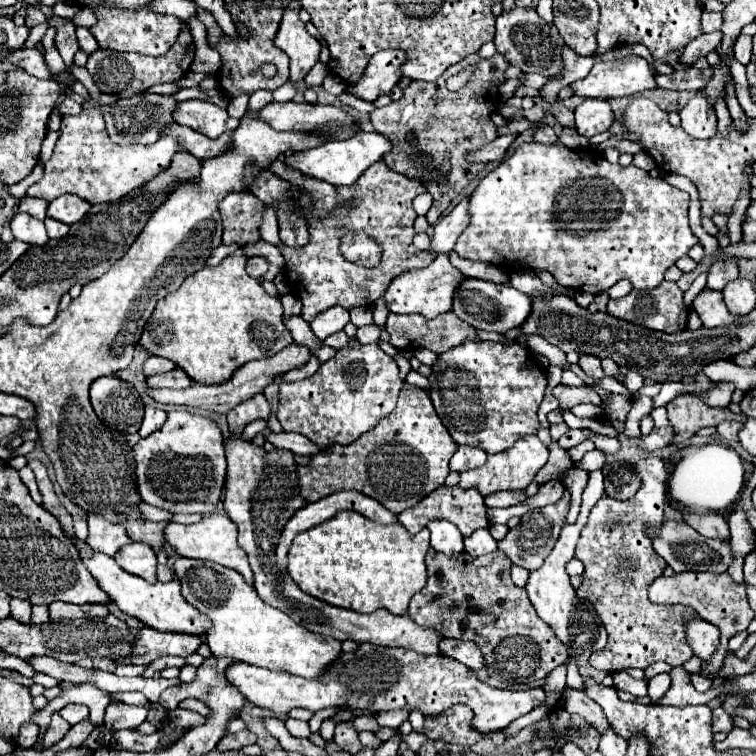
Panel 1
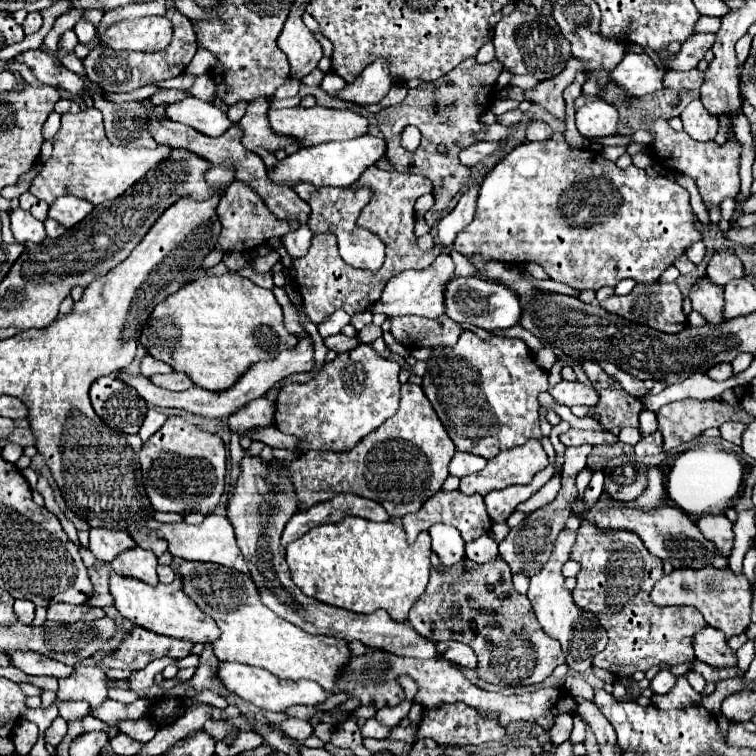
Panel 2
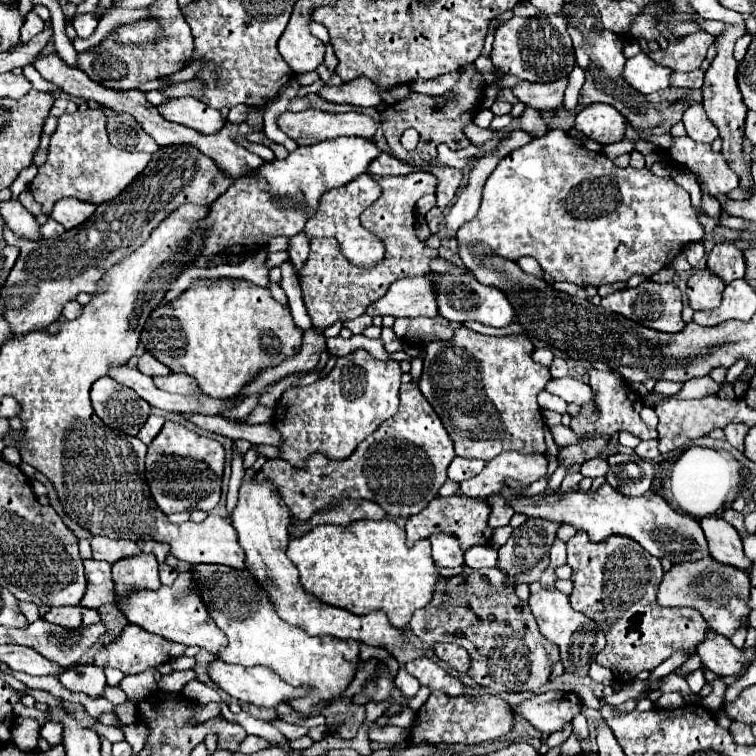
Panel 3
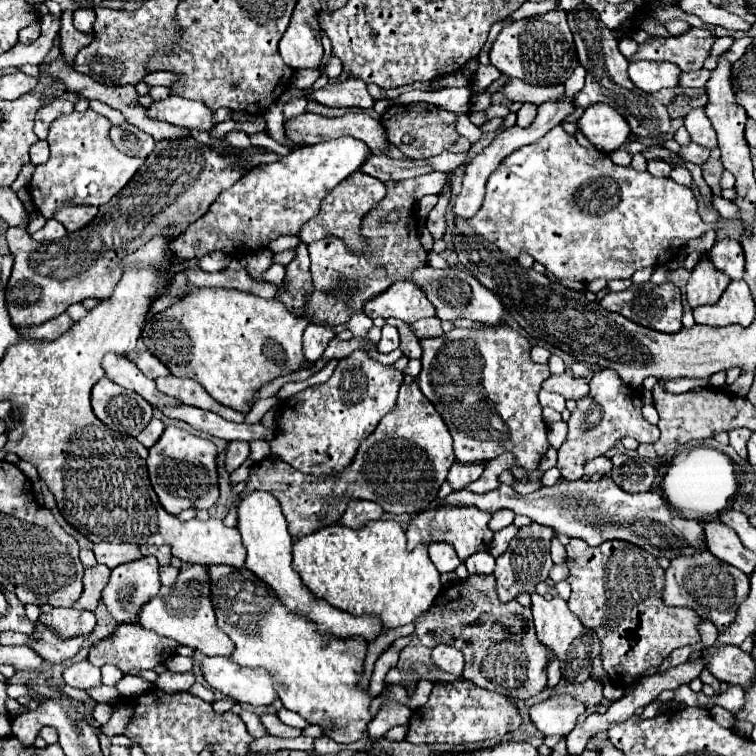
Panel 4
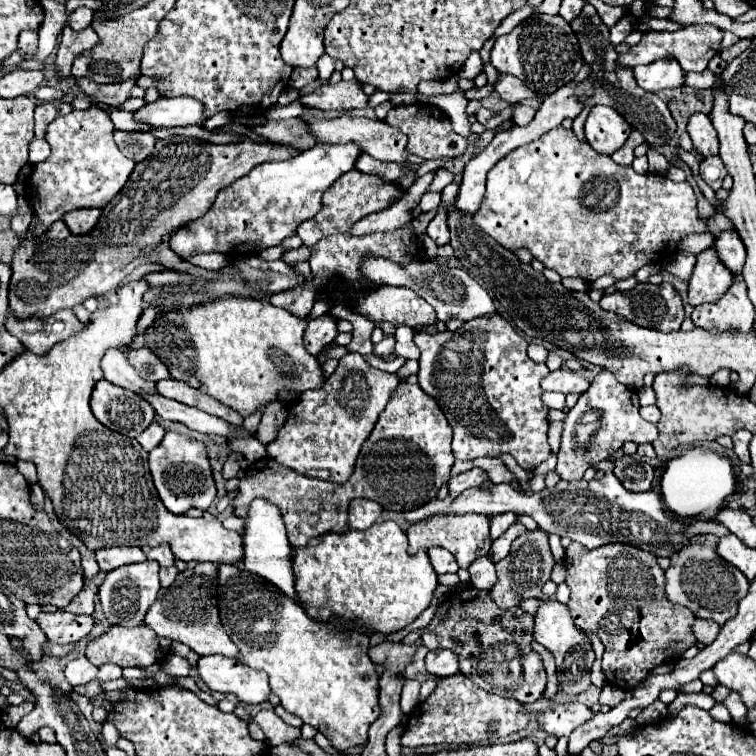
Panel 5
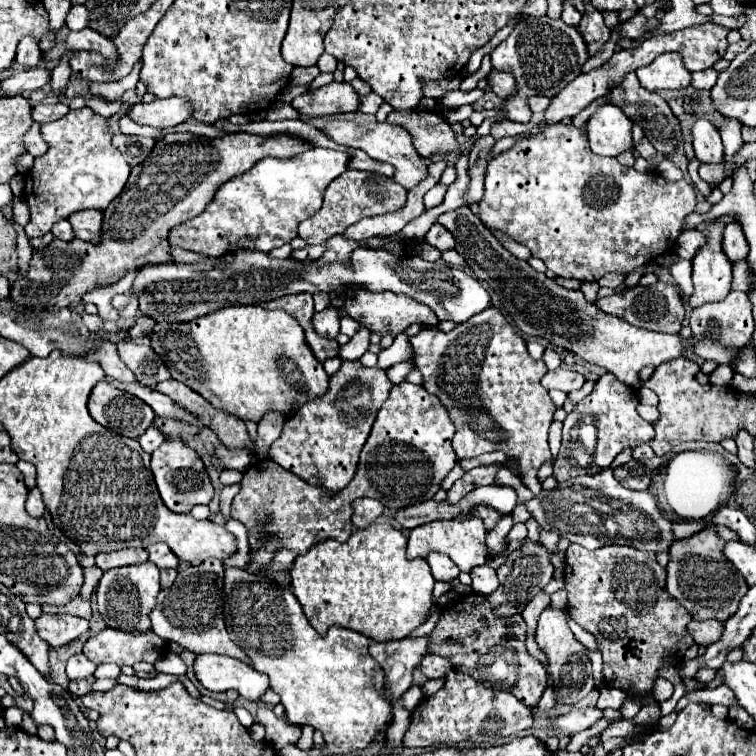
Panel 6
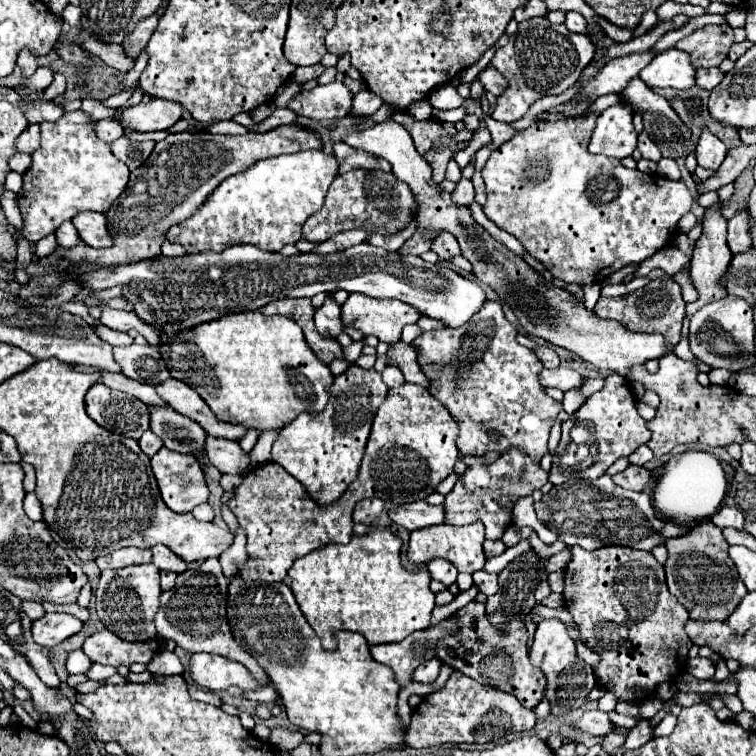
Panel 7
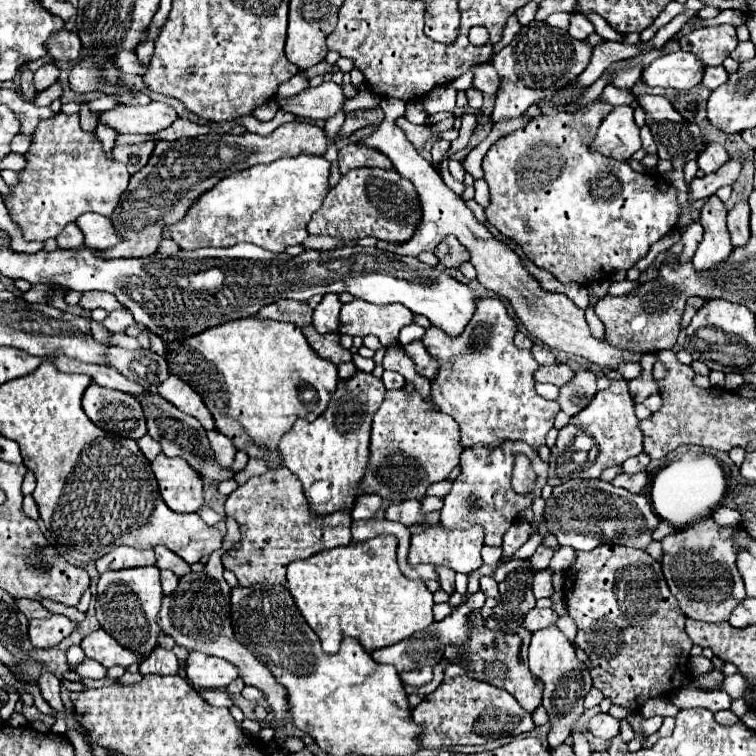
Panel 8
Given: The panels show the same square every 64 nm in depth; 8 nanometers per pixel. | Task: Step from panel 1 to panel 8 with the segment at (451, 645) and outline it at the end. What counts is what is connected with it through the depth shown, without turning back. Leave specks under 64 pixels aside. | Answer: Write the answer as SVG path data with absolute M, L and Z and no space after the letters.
M426 666L426 668L420 668L420 670L408 670L408 672L402 672L400 678L408 686L424 686L432 680L432 668Z

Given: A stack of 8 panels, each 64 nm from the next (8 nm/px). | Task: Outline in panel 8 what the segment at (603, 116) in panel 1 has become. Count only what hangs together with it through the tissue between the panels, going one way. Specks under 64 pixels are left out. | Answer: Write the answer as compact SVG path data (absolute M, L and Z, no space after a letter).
M616 106L602 120L592 148L616 160L630 160L632 154L642 148L632 106Z

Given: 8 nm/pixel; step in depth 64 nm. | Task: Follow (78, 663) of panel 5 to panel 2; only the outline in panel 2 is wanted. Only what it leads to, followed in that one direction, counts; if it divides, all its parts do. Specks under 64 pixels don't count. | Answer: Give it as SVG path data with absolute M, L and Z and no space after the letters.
M76 666L66 678L60 678L60 700L86 700L92 708L106 700L106 674L98 666Z

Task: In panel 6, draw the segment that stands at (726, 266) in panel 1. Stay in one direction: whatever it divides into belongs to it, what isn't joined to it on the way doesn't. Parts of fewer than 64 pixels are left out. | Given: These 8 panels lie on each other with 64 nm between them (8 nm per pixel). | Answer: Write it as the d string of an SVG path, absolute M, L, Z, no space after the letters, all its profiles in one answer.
M732 222L726 224L722 246L730 262L736 262L748 256L748 242L744 240L744 232L740 232L740 224L732 224Z

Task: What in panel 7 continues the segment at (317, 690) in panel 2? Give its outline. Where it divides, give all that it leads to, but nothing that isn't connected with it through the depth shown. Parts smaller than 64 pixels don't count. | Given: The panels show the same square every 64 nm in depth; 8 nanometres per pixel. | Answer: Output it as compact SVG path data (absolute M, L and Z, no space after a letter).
M192 654L188 670L194 684L212 692L222 692L234 684L242 690L260 688L260 684L250 676L250 672L242 664L216 654Z

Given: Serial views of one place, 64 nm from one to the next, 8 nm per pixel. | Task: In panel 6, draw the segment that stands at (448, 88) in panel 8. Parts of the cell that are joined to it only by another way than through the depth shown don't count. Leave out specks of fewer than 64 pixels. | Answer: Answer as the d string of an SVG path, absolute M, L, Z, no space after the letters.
M452 90L446 92L442 98L438 98L438 104L442 104L444 108L458 108L462 104L472 104L478 98L484 96L484 90L472 90L472 92L462 92L462 90Z

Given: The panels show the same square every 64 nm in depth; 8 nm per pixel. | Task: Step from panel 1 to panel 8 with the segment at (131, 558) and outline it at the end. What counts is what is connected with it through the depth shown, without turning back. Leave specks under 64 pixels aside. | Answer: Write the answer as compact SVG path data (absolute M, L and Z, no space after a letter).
M156 566L130 568L120 572L104 572L98 582L96 596L96 618L100 626L114 636L118 644L140 654L150 656L156 648L160 626L156 622L162 606L162 588L160 588L160 570Z

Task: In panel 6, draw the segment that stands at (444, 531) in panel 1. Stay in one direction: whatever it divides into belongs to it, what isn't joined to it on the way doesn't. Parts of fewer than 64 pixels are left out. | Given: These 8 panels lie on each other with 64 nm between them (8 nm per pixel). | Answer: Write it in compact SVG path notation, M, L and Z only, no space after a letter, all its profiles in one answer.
M432 552L428 558L428 564L430 564L430 570L432 570L432 576L436 580L442 580L442 582L450 582L454 580L460 570L456 568L456 564L452 564L452 560L440 552Z

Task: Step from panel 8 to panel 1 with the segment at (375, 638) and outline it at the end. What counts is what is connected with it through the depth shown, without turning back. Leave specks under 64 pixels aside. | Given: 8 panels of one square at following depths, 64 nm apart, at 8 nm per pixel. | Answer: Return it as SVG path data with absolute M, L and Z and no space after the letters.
M338 512L332 520L294 538L288 552L288 574L302 592L332 606L366 614L386 608L392 614L404 616L410 598L428 580L424 564L428 548L428 528L410 536L398 522L376 524L358 512Z

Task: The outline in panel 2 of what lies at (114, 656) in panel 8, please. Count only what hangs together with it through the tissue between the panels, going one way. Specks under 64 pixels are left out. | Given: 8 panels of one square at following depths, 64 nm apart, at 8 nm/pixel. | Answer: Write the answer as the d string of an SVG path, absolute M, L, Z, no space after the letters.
M134 626L124 642L108 656L102 658L102 664L108 668L122 668L122 670L142 670L156 658L184 658L190 654L192 642L176 640L168 636L154 634L140 626Z

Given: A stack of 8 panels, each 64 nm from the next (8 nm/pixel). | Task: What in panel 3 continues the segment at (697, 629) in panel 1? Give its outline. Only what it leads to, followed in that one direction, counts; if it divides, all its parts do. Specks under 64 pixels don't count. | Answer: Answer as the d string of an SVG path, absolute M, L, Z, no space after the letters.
M714 634L712 638L706 638L696 648L696 652L702 658L704 668L712 670L714 674L718 674L722 678L742 674L744 666L748 664L742 650L732 646L732 642L722 634Z

